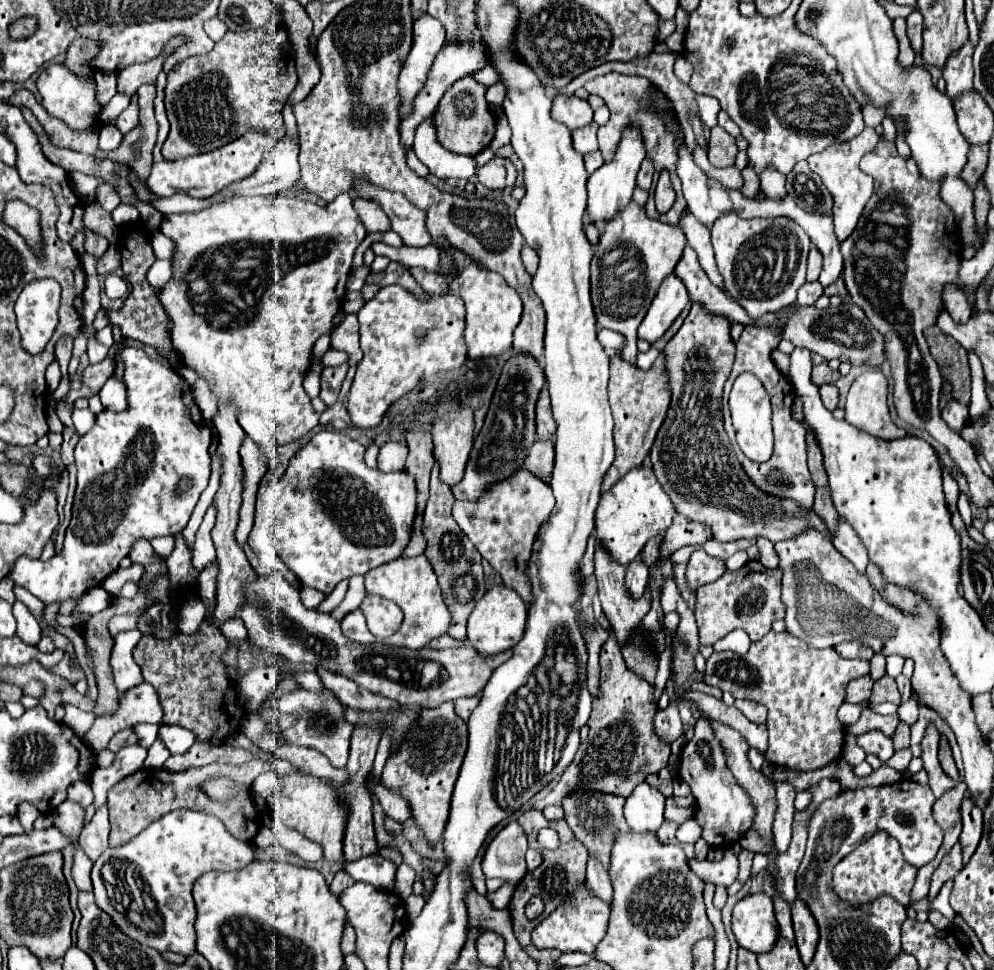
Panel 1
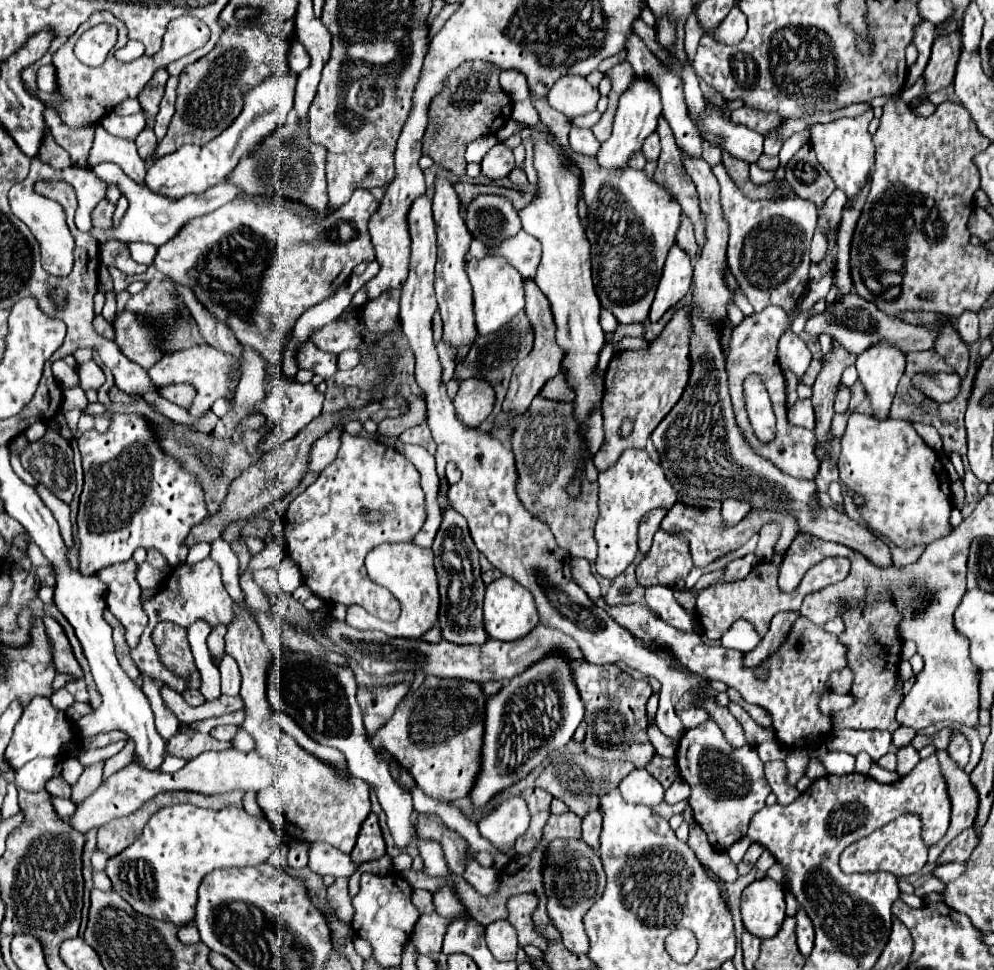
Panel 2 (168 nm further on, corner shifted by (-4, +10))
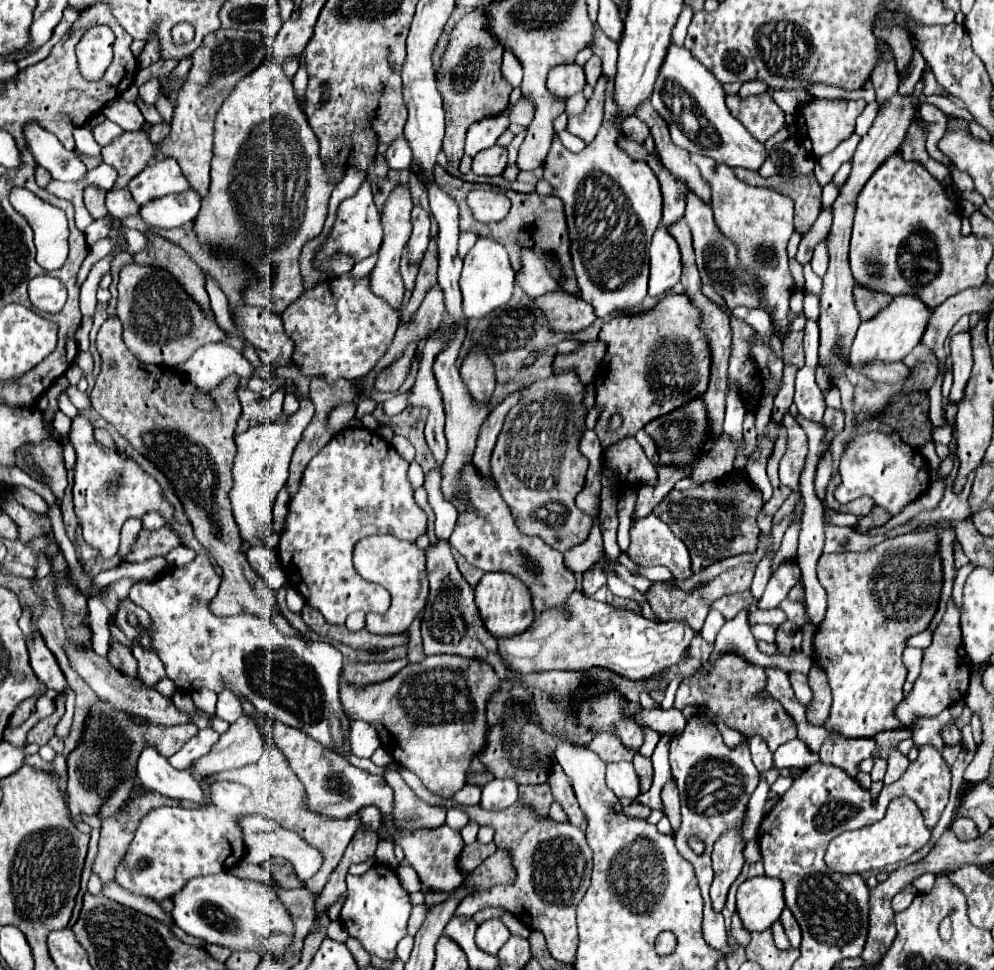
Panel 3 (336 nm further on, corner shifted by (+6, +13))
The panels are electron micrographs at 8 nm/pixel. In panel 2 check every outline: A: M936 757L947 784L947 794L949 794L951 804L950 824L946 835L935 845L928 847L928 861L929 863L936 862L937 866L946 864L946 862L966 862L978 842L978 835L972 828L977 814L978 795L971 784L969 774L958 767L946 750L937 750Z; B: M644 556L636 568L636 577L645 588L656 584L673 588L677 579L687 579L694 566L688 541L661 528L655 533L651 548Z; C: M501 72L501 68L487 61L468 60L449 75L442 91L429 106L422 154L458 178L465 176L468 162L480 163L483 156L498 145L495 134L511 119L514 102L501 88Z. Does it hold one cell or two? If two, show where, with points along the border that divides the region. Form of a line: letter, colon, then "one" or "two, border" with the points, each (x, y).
A: two, border (971, 828), (965, 828), (954, 838), (942, 850), (936, 861)
B: one
C: two, border (494, 136), (486, 135), (475, 138), (466, 147), (463, 154), (467, 162)

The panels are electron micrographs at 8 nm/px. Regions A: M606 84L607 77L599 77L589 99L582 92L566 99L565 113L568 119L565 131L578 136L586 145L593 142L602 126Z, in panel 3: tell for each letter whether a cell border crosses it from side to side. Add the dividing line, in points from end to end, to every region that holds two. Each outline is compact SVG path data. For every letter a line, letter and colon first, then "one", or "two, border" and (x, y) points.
A: two, border (587, 99), (580, 113), (568, 116)

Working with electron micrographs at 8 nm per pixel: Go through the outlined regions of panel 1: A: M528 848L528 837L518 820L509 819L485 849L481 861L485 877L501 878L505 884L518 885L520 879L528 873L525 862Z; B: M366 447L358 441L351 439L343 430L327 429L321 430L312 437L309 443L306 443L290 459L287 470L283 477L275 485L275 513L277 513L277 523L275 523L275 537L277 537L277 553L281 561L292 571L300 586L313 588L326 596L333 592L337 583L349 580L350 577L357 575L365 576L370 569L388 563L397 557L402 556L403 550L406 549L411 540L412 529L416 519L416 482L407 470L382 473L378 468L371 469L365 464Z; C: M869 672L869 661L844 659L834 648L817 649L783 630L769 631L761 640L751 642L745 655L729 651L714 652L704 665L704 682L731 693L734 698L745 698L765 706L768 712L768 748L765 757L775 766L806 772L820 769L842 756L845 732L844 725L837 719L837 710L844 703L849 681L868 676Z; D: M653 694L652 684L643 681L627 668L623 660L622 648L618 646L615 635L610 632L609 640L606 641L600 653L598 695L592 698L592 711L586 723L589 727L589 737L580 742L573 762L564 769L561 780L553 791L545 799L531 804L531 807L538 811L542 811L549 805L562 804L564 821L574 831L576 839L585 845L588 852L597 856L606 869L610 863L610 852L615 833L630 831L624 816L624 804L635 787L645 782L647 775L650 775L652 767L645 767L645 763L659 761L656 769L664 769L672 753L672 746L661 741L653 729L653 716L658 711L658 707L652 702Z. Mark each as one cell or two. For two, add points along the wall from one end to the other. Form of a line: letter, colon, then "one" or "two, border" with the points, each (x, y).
A: one
B: one
C: one
D: two, border (625, 798), (610, 791), (578, 788), (571, 790), (561, 800), (562, 803)

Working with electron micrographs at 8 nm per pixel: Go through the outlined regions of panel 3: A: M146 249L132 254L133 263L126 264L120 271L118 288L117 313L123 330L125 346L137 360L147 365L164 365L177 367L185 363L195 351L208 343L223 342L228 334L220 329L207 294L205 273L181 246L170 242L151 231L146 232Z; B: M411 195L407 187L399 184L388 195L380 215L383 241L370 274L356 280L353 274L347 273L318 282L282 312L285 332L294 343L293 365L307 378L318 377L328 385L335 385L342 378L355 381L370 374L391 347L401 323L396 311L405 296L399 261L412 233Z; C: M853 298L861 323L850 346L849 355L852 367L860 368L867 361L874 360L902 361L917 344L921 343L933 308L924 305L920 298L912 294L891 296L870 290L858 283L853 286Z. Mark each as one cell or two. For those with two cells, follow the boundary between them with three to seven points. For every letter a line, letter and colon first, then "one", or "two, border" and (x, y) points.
A: two, border (133, 261), (139, 264), (157, 265), (165, 269), (193, 299), (208, 309)
B: two, border (370, 274), (370, 289), (382, 297), (395, 311)
C: two, border (892, 296), (875, 315), (861, 321)

